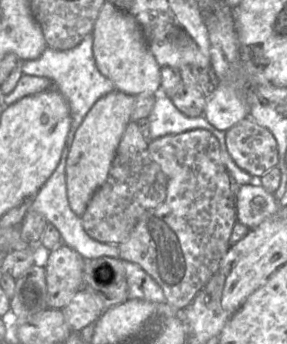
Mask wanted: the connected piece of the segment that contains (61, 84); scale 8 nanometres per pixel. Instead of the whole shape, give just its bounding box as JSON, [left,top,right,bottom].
[22,33,116,148]

